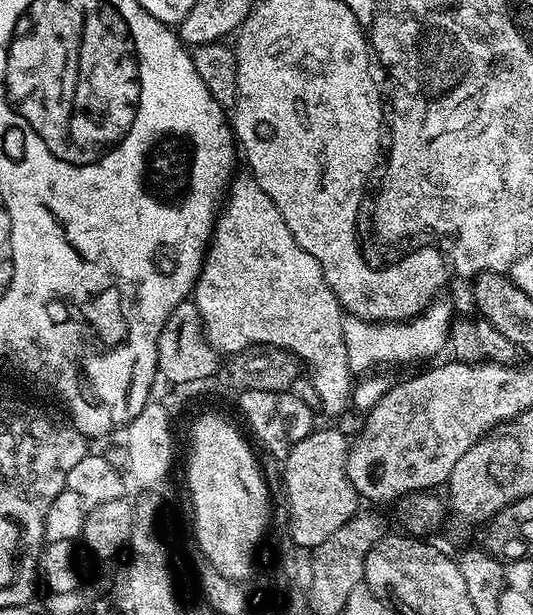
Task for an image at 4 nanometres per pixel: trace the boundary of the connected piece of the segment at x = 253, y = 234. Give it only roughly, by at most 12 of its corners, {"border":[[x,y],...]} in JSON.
{"border":[[251,173],[231,179],[194,301],[224,356],[288,350],[349,409],[345,311]]}

